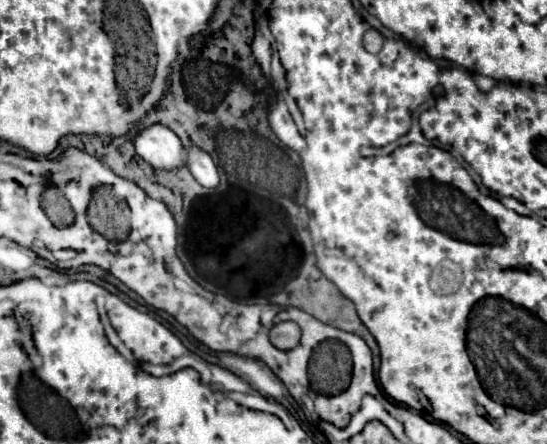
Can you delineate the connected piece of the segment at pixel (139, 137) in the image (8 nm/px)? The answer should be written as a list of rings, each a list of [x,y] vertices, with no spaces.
[[[153,123],[131,137],[135,151],[147,163],[157,169],[175,169],[185,163],[185,151],[181,139],[165,125]]]

